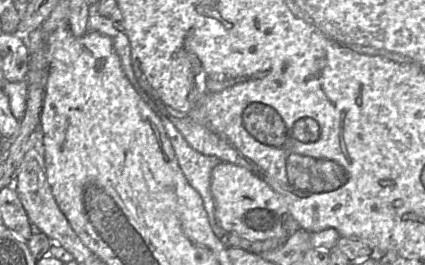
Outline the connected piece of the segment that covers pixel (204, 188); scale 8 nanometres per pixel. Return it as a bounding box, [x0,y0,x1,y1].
[161,115,225,240]

